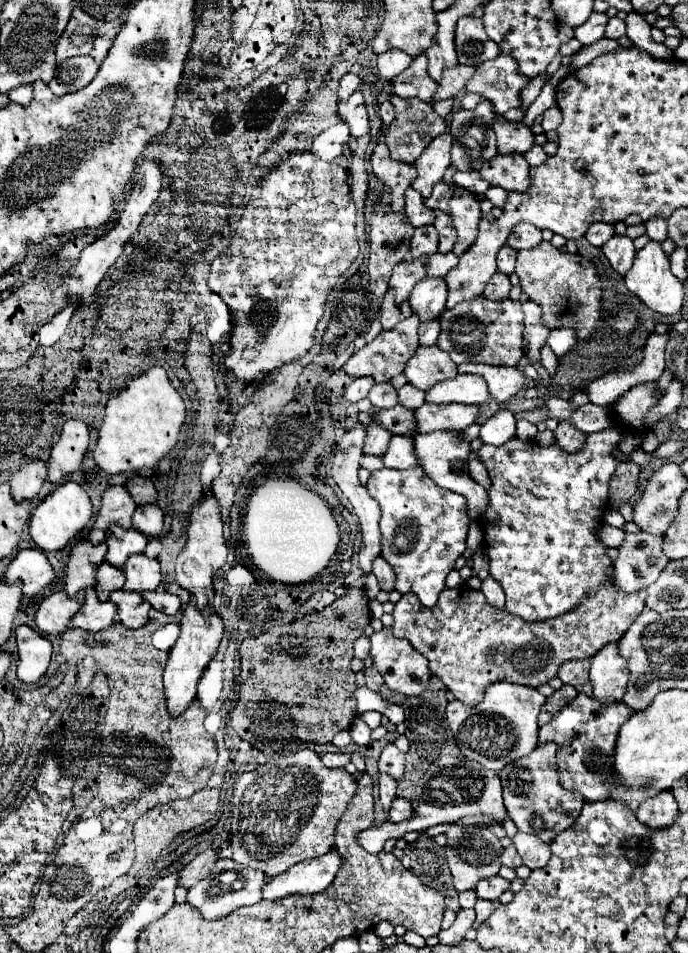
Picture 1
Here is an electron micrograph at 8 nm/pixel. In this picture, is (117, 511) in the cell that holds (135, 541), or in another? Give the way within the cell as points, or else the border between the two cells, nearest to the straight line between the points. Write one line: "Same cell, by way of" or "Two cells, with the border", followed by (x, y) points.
Two cells, with the border (105, 542), (106, 532), (109, 525), (117, 524), (118, 526), (127, 529), (133, 527)

